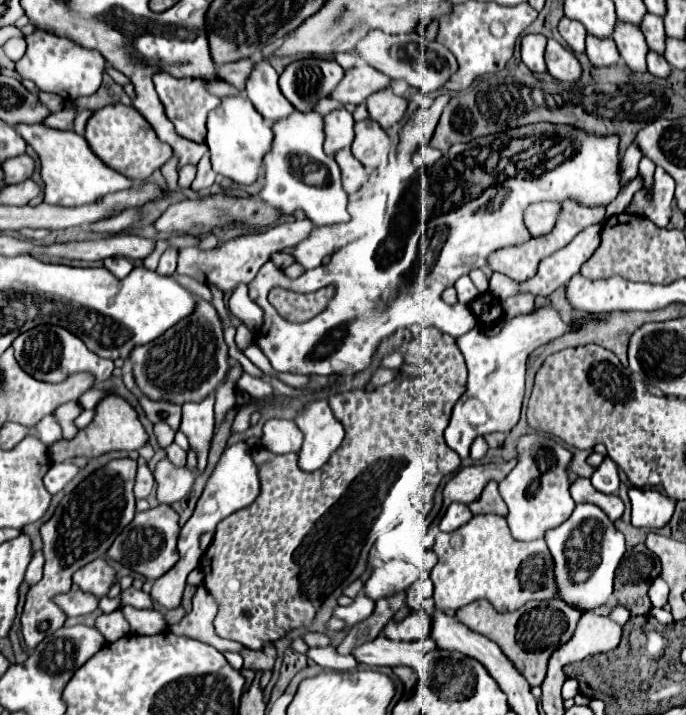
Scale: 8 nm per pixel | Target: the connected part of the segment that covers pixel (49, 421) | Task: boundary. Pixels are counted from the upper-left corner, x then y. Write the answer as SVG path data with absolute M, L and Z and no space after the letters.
M50 415L50 417L44 417L44 419L38 423L38 427L34 429L34 435L40 437L40 439L50 447L50 445L54 445L56 441L62 439L62 427L60 427L60 423L56 421L56 417Z

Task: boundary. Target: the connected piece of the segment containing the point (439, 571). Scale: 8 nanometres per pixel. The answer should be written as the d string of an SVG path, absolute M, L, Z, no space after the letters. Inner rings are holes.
M500 515L472 517L470 523L454 533L438 533L434 551L438 563L430 579L434 581L434 601L438 609L458 611L476 599L486 599L496 611L508 613L520 609L528 601L560 599L554 571L526 571L530 567L552 567L548 545L542 539L528 543L512 539L508 523ZM452 535L460 535L460 543L452 543Z

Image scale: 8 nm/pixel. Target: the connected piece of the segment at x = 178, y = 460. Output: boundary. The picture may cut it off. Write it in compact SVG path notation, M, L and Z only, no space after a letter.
M172 443L172 445L166 447L166 455L168 455L168 459L170 459L174 465L186 465L186 451L180 449L176 443Z

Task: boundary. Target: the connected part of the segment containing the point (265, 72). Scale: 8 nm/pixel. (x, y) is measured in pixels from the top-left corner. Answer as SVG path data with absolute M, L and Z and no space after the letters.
M266 59L256 63L254 73L246 83L246 93L248 99L254 103L256 111L270 123L286 119L286 115L292 115L296 111L292 103L284 99L278 87L278 73Z

